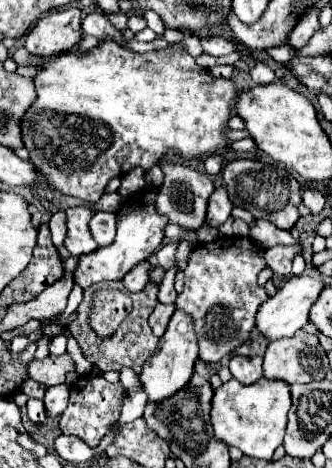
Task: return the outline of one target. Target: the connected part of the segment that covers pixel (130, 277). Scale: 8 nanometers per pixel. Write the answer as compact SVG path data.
M147 261L147 263L139 263L139 265L135 265L135 267L123 277L123 283L125 283L125 287L127 287L131 293L141 291L141 289L147 285L147 281L149 281L149 271L147 271L147 267L143 267L143 265L151 265L151 263L149 263L149 261Z

